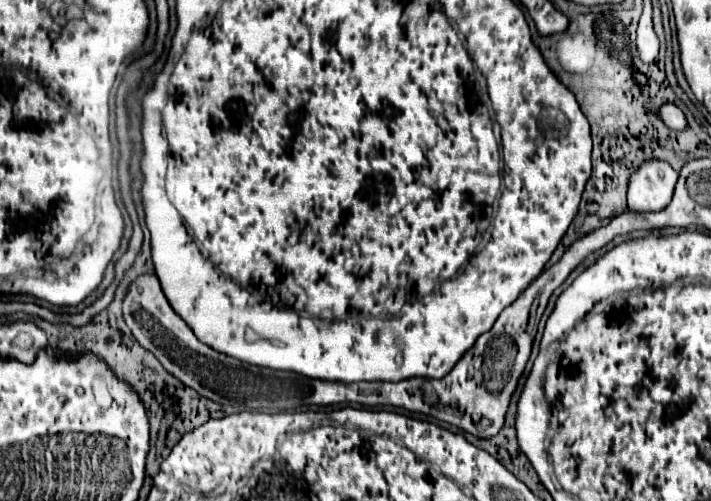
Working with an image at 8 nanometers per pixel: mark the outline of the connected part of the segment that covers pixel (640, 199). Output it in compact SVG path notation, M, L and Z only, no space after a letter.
M650 160L642 164L628 186L628 208L632 212L660 212L672 200L678 174L668 162Z

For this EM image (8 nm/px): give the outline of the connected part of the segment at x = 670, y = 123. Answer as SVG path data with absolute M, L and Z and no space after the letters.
M664 104L660 108L660 118L672 130L686 130L688 128L688 120L686 120L684 112L678 106L674 106L674 104Z

